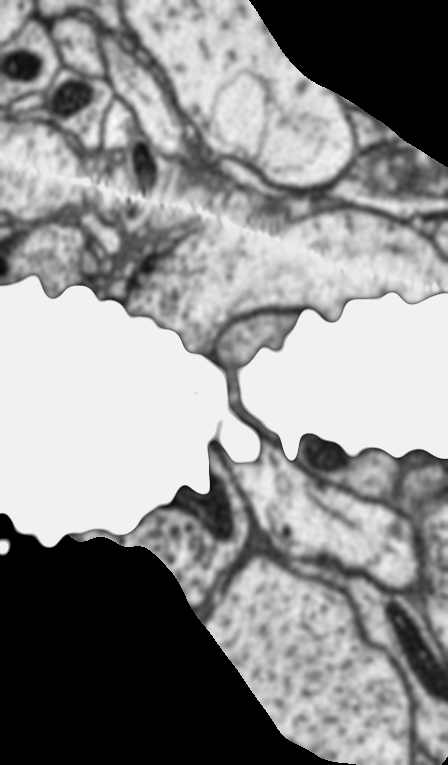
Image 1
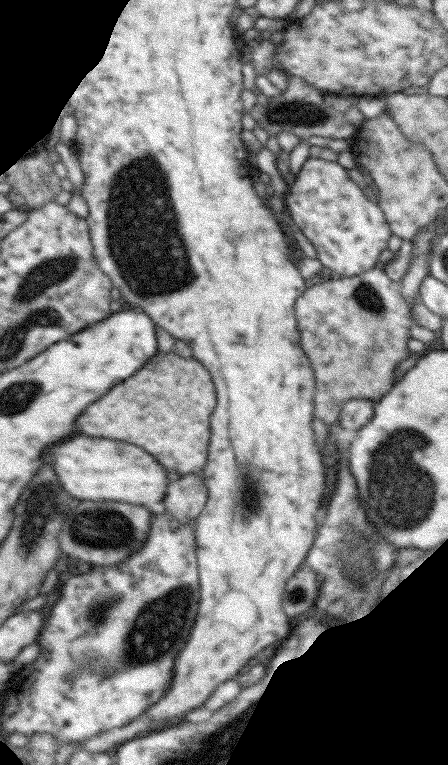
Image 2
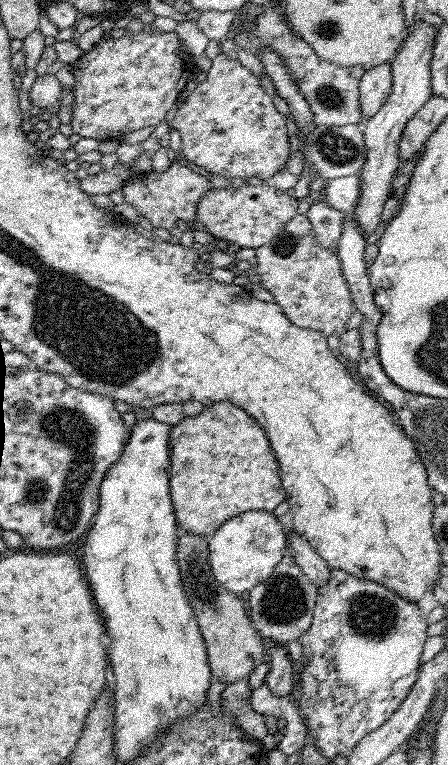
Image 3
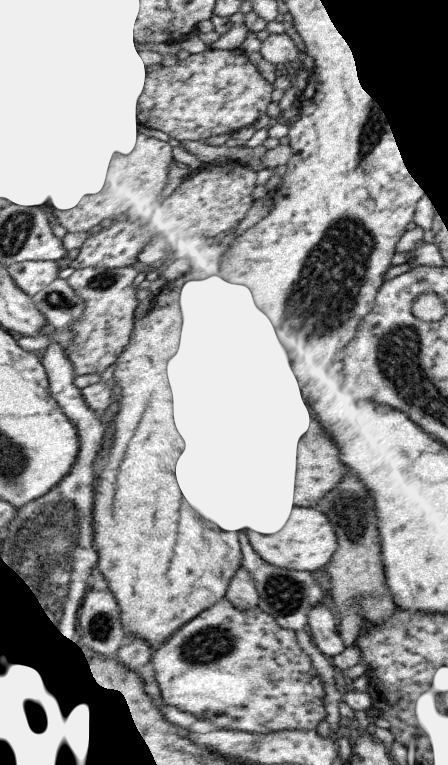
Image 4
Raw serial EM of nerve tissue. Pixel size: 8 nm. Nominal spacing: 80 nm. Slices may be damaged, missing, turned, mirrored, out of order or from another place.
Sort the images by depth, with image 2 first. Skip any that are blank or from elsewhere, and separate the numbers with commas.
2, 3, 4, 1

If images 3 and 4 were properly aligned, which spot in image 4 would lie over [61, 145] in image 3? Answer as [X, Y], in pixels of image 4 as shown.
[283, 103]

